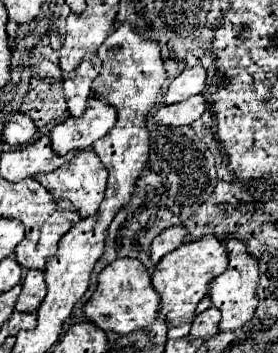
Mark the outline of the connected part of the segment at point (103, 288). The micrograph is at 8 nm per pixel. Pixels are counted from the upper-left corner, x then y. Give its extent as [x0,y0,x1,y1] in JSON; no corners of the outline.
[83,258,159,334]

